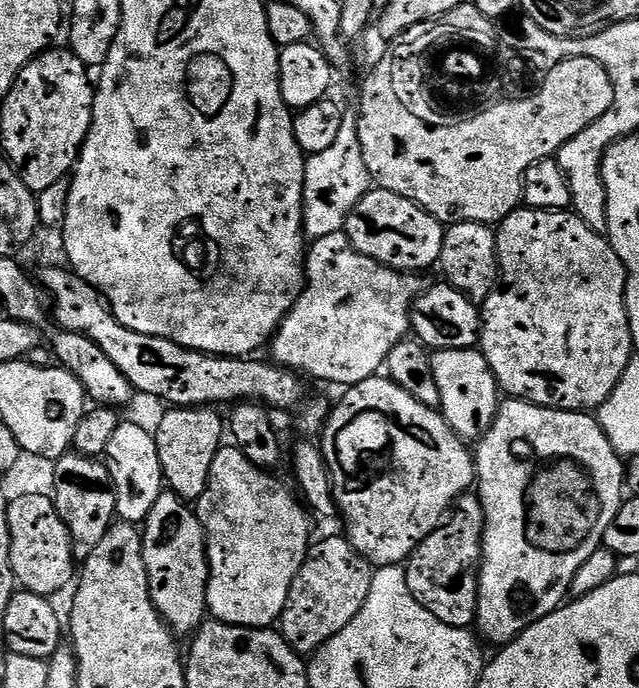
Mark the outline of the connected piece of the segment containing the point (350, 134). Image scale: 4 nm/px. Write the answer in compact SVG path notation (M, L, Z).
M353 86L344 96L341 131L337 141L322 153L309 157L304 165L303 220L305 237L309 241L324 238L327 234L343 231L346 218L354 206L372 188L369 168L361 154L358 122L361 114L359 87Z

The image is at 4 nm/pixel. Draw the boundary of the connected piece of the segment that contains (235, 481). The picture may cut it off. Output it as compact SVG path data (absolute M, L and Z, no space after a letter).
M235 446L221 447L220 451L216 453L214 462L210 462L210 478L206 482L206 490L200 495L200 499L195 501L194 511L200 520L200 525L204 527L204 545L208 547L208 589L206 590L206 598L208 599L208 612L213 621L222 624L233 624L235 628L272 628L279 621L282 610L286 606L286 598L290 594L292 579L304 564L304 559L308 557L310 541L313 539L312 528L308 525L309 513L297 497L296 501L290 493L280 492L280 484L272 476L275 475L271 471L254 466L250 462L250 458L246 458L246 454Z

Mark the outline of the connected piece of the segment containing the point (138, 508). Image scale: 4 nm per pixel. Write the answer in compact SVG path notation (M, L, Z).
M121 422L118 430L114 430L110 437L103 459L112 475L117 517L125 524L143 525L150 510L154 510L154 502L158 502L166 484L155 435L149 429L147 432L140 424Z

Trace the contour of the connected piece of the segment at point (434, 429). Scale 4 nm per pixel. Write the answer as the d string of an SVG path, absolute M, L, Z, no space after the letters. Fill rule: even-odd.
M377 374L371 376L366 382L358 382L347 389L348 392L328 413L328 421L324 423L322 435L318 440L321 455L324 456L324 465L328 468L328 477L332 483L332 498L336 502L339 515L344 515L344 528L346 539L358 554L368 559L373 566L385 568L391 564L403 565L414 549L427 538L434 529L440 527L442 521L449 515L450 509L461 496L469 491L468 487L476 484L476 462L469 445L460 439L458 433L444 421L443 415L435 408L422 406L418 398L410 398L402 386L389 380L387 375Z

